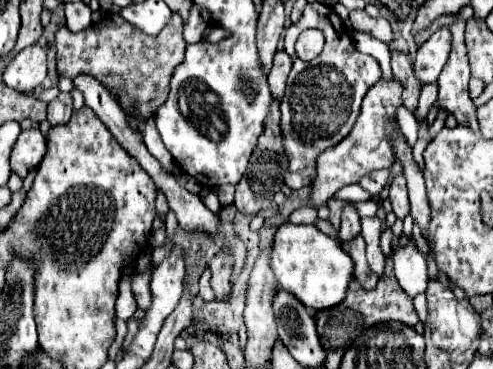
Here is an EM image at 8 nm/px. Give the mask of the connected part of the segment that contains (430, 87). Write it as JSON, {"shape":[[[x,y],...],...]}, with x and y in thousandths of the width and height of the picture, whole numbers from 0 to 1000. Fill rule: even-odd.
{"shape":[[[880,220],[880,225],[864,225],[860,236],[856,236],[856,252],[852,252],[852,279],[848,279],[848,312],[868,312],[868,301],[872,301],[872,290],[876,290],[876,279],[884,274],[884,241],[888,241],[888,225]]]}

